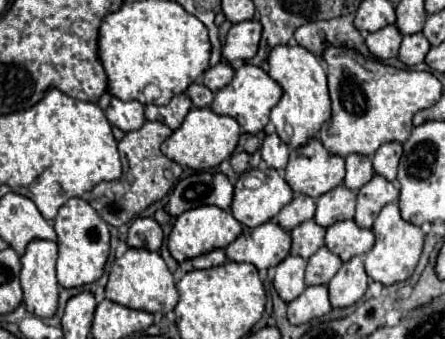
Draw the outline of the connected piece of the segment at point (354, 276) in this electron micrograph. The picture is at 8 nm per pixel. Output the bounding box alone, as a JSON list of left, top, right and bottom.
[328,256,368,308]

